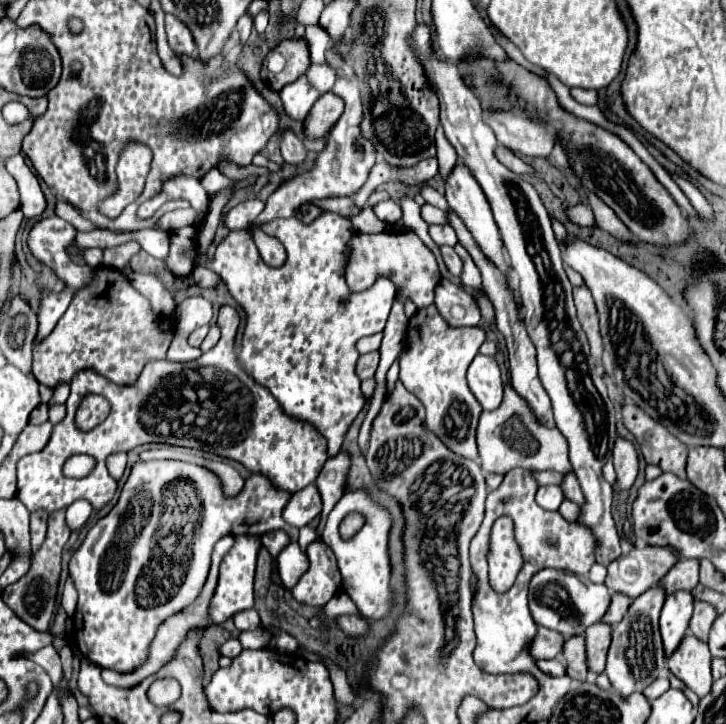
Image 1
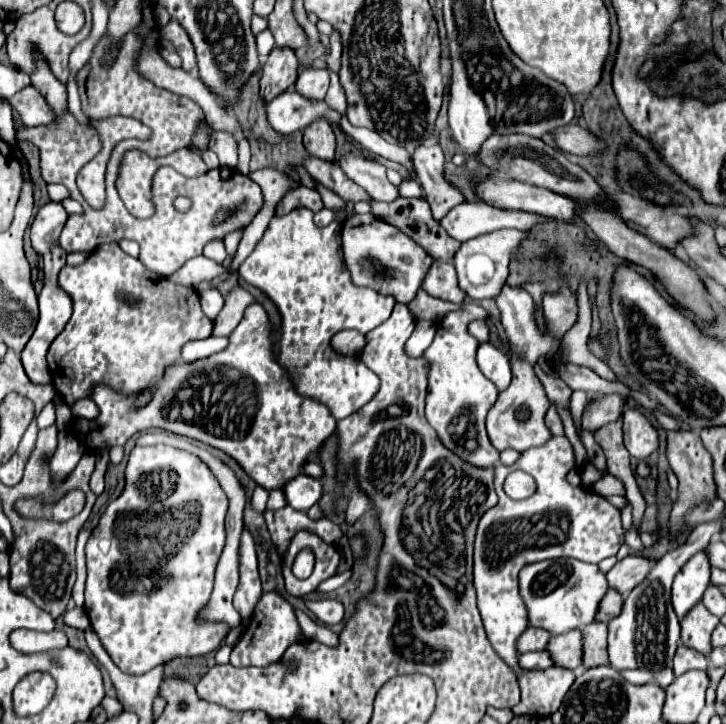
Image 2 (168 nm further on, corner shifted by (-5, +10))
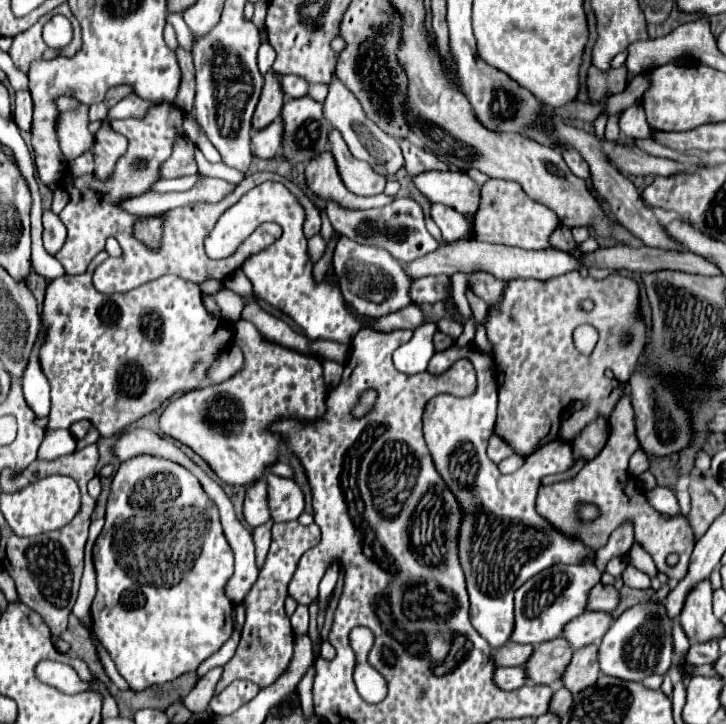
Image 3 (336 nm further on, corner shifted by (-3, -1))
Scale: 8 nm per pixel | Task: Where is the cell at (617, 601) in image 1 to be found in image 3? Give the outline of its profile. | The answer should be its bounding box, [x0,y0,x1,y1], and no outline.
[563,611,611,651]

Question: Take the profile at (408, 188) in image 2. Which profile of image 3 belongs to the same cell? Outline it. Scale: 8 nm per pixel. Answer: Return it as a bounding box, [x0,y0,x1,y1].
[305,151,391,209]

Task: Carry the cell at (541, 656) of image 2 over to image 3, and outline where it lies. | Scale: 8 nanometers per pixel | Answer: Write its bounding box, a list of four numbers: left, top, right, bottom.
[493,667,527,691]

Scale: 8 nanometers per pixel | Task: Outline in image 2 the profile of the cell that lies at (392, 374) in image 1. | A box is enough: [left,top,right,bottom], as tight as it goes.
[407,320,435,356]

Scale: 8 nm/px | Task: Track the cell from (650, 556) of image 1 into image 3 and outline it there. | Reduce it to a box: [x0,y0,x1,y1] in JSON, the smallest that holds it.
[587,583,619,611]

